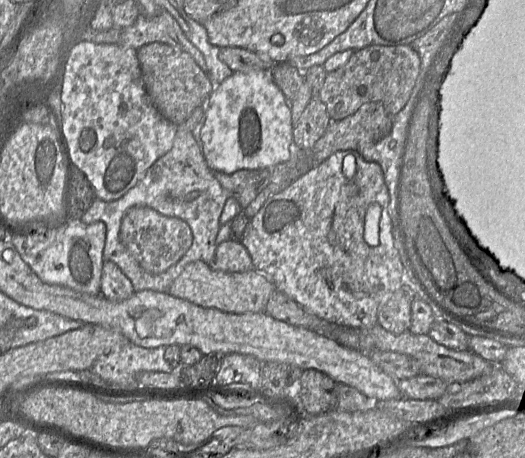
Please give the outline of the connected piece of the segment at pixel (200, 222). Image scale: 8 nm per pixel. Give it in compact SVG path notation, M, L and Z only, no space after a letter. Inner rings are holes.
M183 123L177 127L172 148L154 162L142 180L117 200L106 202L96 197L80 220L85 224L98 221L105 224L104 260L114 262L131 281L135 291L168 292L173 281L187 264L193 261L209 264L213 260L216 236L220 227L219 218L228 197L228 192L207 165L192 131L188 130ZM134 206L147 206L164 216L179 218L185 221L192 231L193 240L190 248L177 263L160 274L150 274L143 270L120 241L119 231L122 218L126 211Z

